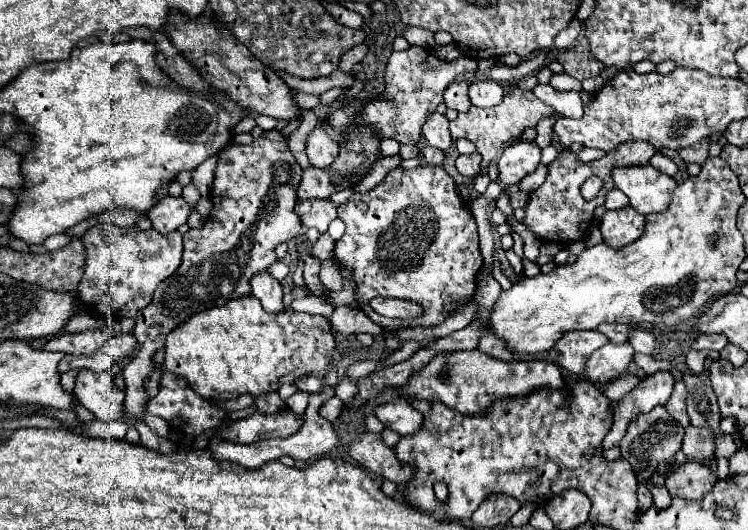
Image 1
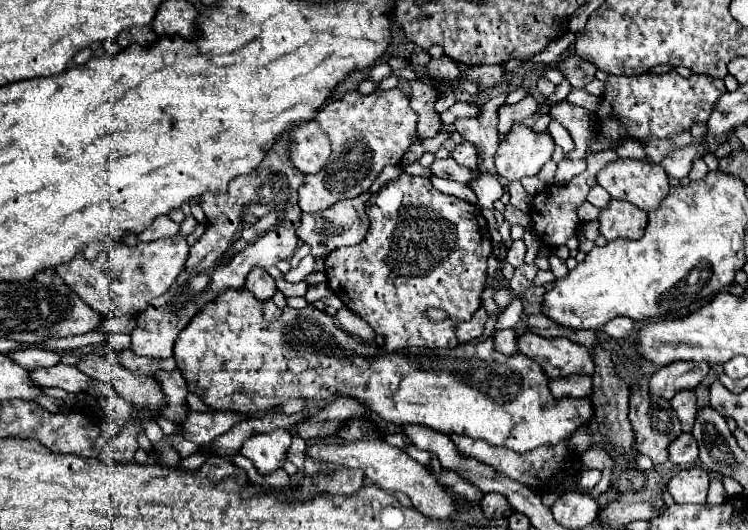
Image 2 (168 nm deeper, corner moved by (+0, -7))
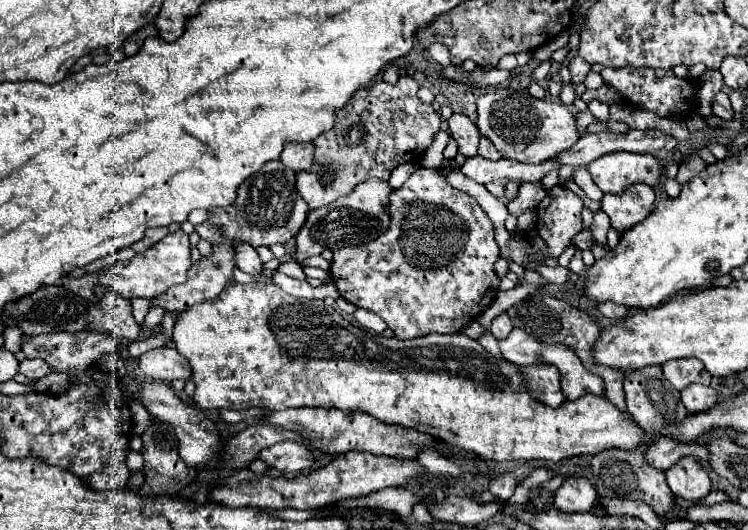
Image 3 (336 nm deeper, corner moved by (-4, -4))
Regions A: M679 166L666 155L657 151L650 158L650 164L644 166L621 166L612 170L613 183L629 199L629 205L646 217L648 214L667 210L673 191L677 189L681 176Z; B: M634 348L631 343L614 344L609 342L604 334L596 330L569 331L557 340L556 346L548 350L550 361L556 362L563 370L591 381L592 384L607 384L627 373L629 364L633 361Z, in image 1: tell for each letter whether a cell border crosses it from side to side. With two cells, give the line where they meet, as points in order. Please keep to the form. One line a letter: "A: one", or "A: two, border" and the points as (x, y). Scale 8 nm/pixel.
A: two, border (649, 164), (664, 173), (676, 177)
B: two, border (608, 341), (598, 347), (587, 358), (584, 363), (582, 376)

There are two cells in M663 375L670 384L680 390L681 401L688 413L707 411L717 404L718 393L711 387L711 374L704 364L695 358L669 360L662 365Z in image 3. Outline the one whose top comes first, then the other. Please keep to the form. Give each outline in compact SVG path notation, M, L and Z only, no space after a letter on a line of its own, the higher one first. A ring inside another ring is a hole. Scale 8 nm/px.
M695 358L669 360L662 365L662 371L665 379L680 391L694 383L709 386L713 379L704 364Z
M694 383L685 387L681 393L681 401L688 413L697 414L698 411L707 411L717 404L718 393L711 385L704 386Z

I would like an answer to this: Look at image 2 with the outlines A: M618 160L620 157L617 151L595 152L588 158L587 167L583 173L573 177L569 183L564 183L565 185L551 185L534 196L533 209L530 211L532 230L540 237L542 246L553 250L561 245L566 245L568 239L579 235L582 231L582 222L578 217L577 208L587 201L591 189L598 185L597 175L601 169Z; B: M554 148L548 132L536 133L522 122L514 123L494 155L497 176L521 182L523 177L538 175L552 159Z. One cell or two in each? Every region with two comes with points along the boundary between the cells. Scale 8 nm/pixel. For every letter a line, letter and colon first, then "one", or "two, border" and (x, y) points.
A: one
B: one

